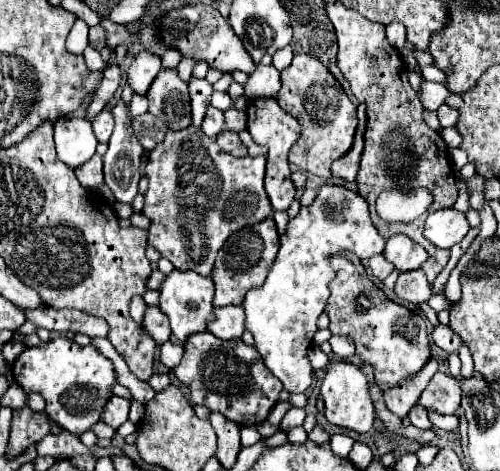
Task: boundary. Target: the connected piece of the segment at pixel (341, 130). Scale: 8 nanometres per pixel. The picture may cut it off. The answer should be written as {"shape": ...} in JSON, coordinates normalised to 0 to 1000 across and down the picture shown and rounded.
{"shape":[[[590,115],[582,140],[562,153],[562,191],[550,212],[602,263],[602,289],[578,318],[582,352],[658,382],[662,348],[702,318],[714,272],[710,225],[682,178],[630,119]]]}

